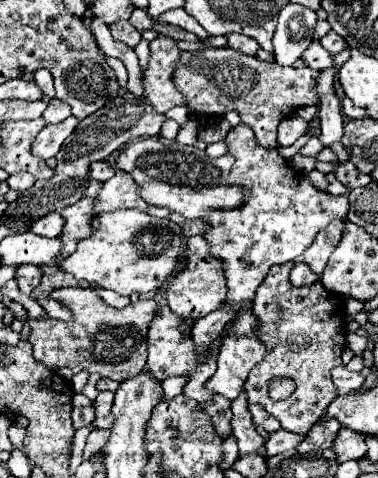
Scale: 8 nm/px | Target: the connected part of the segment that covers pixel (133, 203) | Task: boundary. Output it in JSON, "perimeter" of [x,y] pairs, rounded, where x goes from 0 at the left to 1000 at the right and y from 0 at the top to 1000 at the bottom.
{"perimeter":[[[304,362],[288,379],[272,383],[267,404],[257,408],[257,429],[246,446],[272,446],[272,441],[315,441],[315,437],[368,437],[368,441],[394,441],[405,429],[389,421],[373,421],[373,408],[362,404],[362,383],[341,362]]]}

